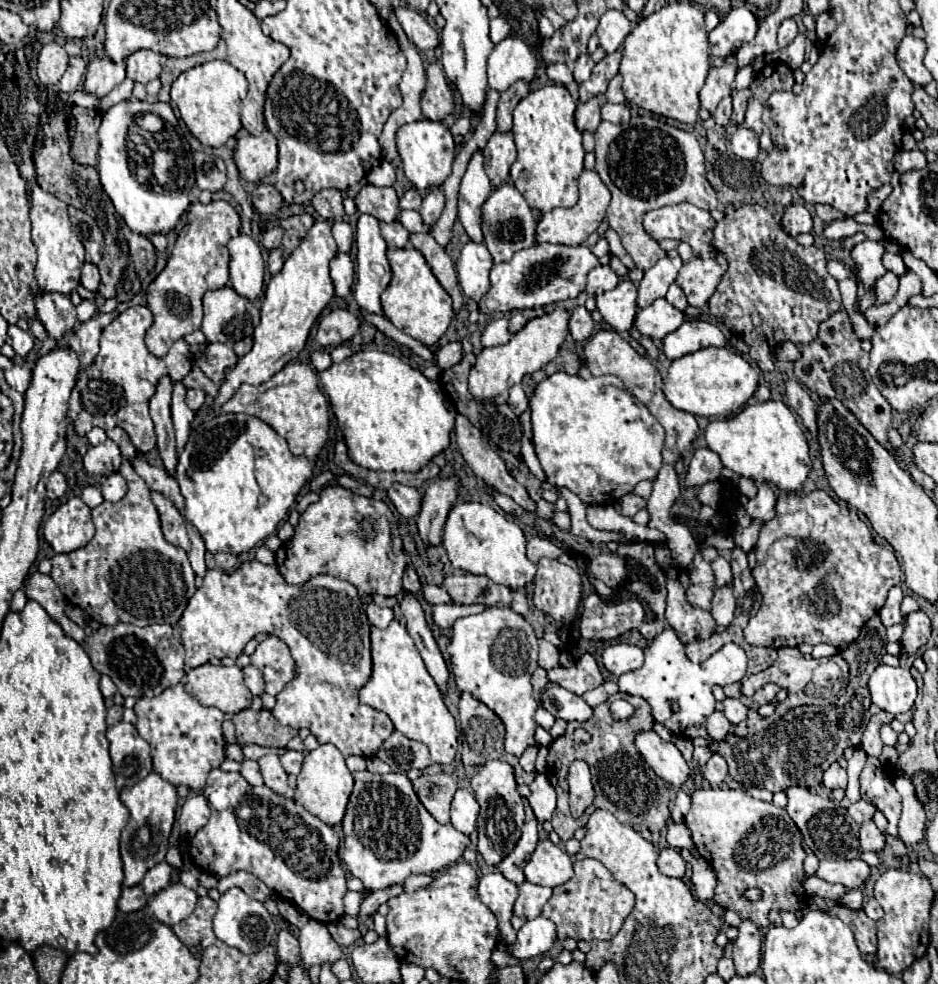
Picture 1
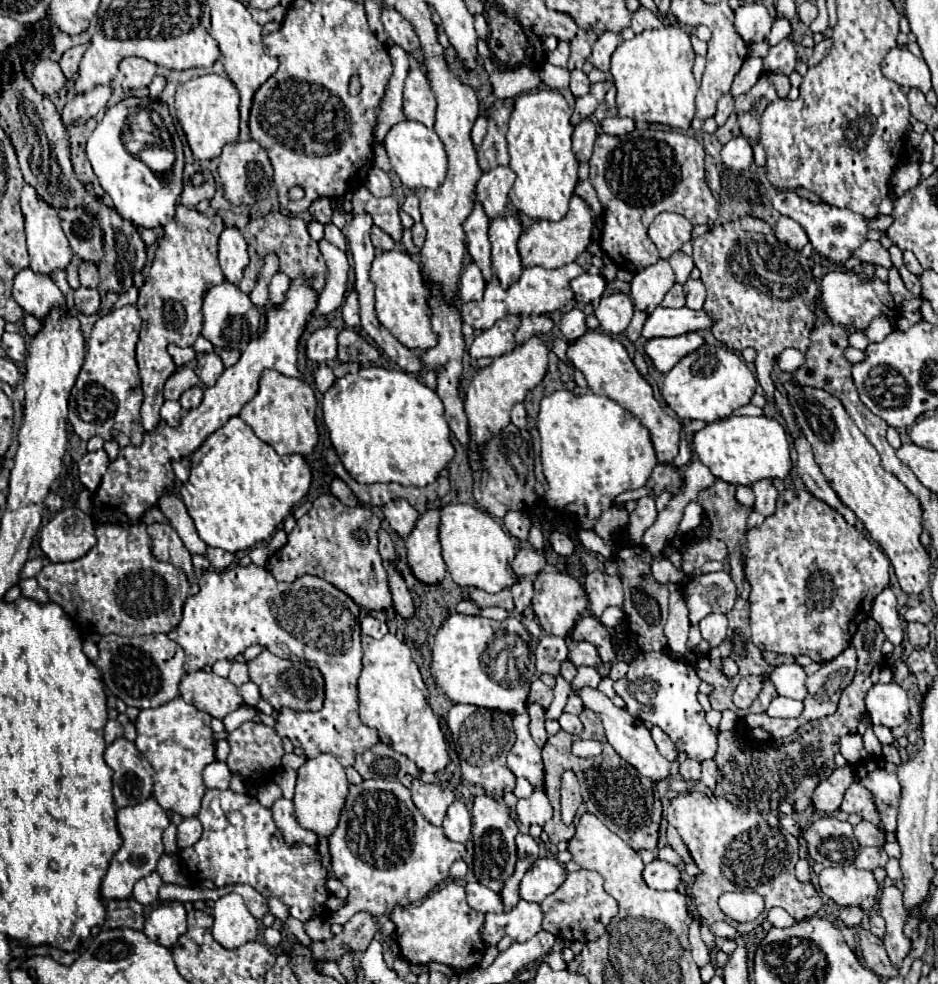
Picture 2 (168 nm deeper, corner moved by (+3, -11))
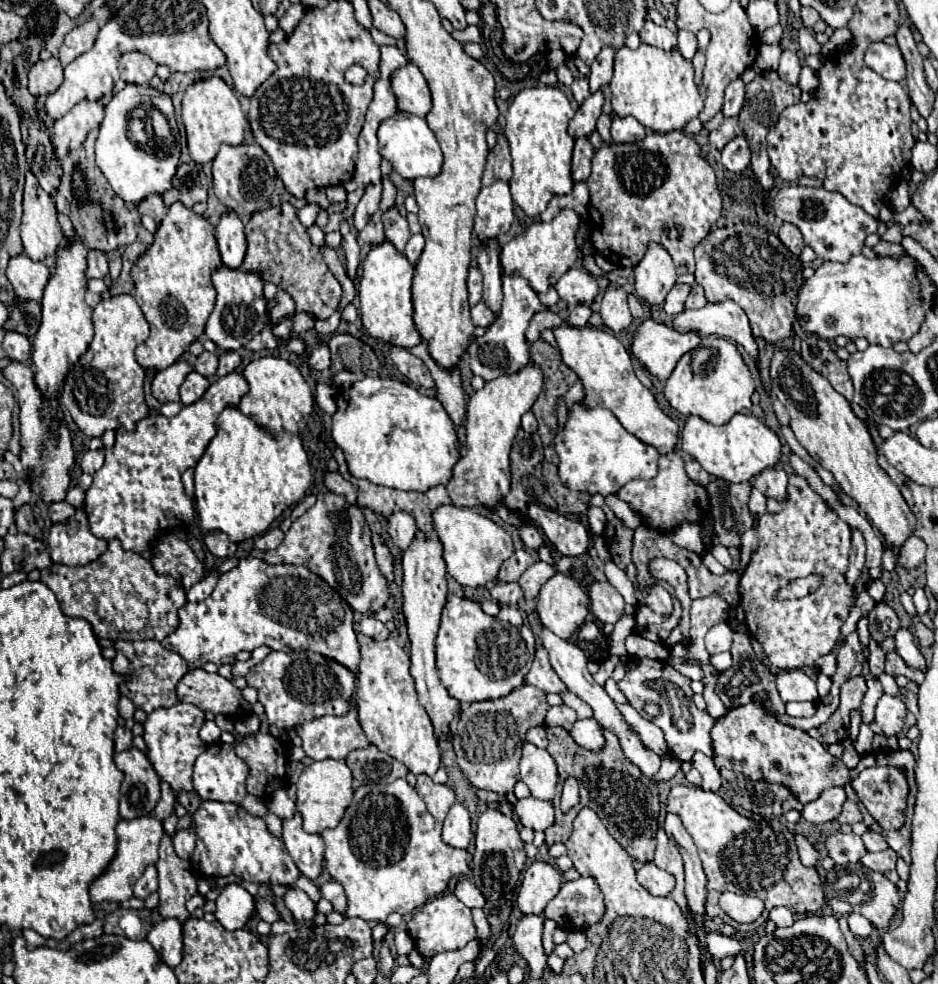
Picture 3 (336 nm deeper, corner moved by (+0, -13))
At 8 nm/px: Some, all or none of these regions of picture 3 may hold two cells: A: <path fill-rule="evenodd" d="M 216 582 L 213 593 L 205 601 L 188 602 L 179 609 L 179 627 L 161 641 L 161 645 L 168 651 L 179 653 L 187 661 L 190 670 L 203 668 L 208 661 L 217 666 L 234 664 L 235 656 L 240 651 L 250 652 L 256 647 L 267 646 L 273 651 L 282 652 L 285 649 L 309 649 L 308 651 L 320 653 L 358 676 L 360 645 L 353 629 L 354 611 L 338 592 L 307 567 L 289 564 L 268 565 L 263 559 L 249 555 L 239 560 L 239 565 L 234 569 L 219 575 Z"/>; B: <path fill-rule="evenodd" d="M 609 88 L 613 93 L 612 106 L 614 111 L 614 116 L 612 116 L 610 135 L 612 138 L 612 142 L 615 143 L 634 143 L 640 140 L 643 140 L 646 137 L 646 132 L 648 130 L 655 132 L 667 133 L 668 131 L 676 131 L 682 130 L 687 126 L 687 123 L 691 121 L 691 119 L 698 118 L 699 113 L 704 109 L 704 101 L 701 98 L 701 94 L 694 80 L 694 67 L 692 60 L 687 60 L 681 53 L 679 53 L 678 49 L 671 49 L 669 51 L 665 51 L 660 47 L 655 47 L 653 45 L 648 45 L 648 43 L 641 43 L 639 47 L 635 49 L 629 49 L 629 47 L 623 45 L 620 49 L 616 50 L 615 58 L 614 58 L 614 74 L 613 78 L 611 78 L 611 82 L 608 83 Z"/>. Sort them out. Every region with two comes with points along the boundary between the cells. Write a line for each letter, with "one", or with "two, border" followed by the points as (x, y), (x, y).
A: one
B: two, border (614, 116), (631, 115), (647, 130)

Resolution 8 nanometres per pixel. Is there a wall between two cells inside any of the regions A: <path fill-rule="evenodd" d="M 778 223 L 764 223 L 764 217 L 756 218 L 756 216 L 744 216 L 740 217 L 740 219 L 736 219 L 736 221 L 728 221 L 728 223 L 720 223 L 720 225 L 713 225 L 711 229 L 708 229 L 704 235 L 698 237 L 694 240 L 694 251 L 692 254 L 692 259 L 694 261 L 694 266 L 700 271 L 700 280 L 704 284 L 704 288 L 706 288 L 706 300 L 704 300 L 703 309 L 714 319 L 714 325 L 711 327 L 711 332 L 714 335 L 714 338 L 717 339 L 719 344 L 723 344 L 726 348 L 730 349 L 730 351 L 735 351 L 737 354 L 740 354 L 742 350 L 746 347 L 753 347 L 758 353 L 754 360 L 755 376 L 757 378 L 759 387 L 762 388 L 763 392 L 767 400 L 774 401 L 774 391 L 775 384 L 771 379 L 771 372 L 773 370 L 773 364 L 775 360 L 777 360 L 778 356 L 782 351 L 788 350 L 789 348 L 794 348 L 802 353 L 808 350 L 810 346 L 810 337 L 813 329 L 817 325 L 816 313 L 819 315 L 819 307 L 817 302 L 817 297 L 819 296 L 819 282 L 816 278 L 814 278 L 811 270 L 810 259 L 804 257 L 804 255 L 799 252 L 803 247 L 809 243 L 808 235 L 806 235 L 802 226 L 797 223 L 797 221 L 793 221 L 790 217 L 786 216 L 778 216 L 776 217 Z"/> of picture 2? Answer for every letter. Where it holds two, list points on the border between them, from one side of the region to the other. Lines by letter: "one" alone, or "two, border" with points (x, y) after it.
A: two, border (773, 224), (775, 235), (798, 252)

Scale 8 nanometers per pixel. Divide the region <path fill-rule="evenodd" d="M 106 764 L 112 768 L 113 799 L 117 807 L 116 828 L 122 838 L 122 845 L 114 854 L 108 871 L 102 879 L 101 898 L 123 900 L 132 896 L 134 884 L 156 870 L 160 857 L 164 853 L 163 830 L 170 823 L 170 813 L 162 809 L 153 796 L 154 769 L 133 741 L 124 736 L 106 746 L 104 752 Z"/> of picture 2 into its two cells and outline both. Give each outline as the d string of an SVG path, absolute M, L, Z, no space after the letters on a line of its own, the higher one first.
M119 737L106 746L104 760L113 771L113 799L117 808L138 805L153 796L154 769L135 742Z
M154 796L138 805L117 808L116 828L122 838L122 845L114 854L108 871L102 879L100 895L103 900L129 899L132 896L134 884L156 870L158 861L164 853L162 833L170 823L169 814L160 807Z

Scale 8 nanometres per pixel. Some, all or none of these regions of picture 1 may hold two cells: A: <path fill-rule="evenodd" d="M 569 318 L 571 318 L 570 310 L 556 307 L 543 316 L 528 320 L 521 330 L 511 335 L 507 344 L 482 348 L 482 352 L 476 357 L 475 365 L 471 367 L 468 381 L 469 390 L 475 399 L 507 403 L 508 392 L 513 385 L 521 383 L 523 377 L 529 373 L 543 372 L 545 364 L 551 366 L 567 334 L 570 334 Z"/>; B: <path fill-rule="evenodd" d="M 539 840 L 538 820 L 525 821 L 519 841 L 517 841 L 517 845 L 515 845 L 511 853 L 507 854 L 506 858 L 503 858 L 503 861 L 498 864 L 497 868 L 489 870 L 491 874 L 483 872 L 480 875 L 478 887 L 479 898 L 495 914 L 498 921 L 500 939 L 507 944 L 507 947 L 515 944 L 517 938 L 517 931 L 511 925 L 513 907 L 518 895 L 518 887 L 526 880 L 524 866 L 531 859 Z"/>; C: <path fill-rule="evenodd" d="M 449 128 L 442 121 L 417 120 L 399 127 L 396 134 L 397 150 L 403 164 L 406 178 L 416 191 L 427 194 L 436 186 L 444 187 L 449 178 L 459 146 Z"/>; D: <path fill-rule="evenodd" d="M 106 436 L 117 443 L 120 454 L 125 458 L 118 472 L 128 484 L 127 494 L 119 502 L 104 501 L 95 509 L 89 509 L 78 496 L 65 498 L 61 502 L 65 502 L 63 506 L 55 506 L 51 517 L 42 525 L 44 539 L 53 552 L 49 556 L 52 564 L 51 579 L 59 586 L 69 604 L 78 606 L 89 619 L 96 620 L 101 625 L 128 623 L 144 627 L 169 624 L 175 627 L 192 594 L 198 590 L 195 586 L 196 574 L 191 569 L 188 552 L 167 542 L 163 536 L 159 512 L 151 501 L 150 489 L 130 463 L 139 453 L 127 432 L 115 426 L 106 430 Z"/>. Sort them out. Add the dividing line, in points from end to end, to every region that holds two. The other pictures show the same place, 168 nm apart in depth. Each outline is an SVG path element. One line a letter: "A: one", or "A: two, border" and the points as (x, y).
A: one
B: two, border (496, 868), (507, 878), (517, 887)
C: one
D: two, border (92, 509), (90, 514), (94, 533), (86, 544), (66, 553), (53, 553)

